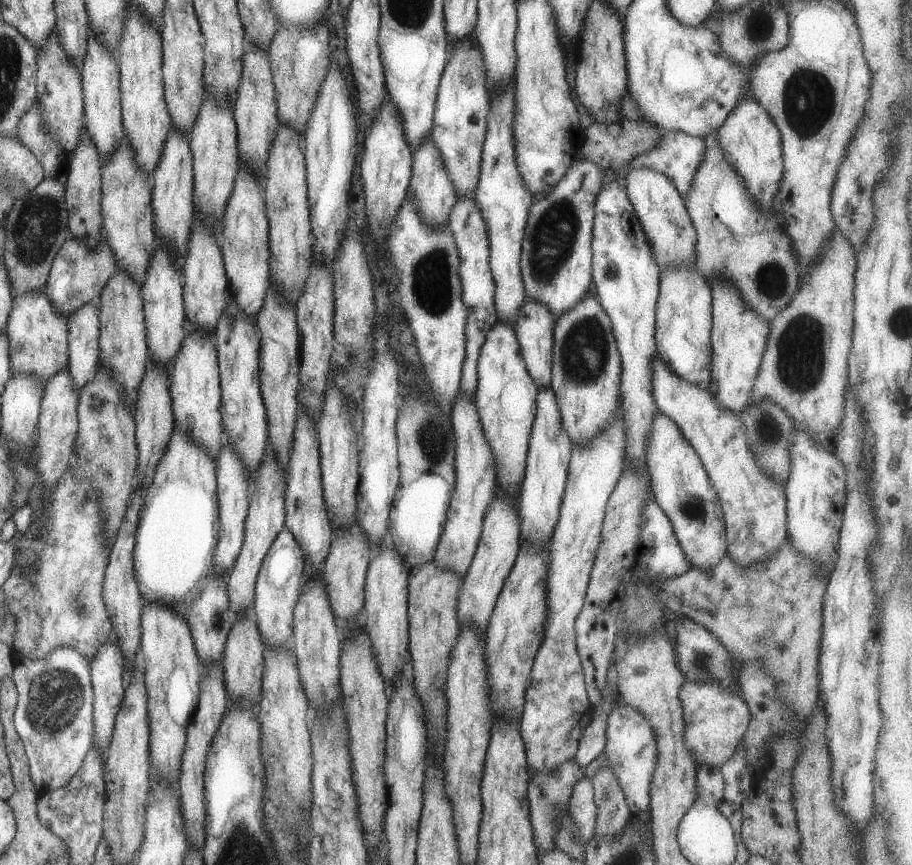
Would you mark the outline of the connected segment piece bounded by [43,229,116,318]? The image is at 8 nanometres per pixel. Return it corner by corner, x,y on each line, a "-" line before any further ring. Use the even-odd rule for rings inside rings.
103,229
99,230
99,240
92,247
85,246
85,242
81,242
77,238
69,237
61,244
57,254
53,257
43,291
49,298
49,302
53,304
55,312
68,318
71,312
75,312
86,302
98,299
107,279
115,270
113,252
107,244

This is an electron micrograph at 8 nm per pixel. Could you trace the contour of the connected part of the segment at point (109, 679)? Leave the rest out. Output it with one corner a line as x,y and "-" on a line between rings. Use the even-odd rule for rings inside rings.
111,637
109,640
105,640
95,656
91,658
90,665
90,681
93,693
93,712
92,712
92,723
93,723
93,750
97,750
100,755
105,754
105,750
108,748
109,739
112,733
114,725
114,718
117,710
119,710
119,704
123,698
124,687
126,685
126,675
123,670
123,654
121,650
117,648
114,638

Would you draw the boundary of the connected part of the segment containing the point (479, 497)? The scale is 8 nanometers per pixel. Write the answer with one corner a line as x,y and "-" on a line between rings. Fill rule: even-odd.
461,391
457,392
450,416
451,430
455,438
455,458
453,458
455,484
453,484
453,496
448,502
446,519
443,522
443,530
441,530
432,561
435,568
451,570
459,576
465,576
475,554
479,536
481,536
487,504
493,497
495,466
493,466
491,447
487,444
481,424
479,424
474,400

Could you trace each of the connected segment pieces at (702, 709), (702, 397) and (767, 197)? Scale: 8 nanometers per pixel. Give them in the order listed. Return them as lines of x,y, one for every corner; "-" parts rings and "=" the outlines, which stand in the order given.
687,678
683,679
683,684
681,684
681,688
679,688
678,692
678,698
679,702
681,704
682,708
682,714
683,714
683,746
687,748
687,752
689,752
689,756
693,758
693,762
696,766
711,766
711,768
717,768
719,769
720,766
723,766
727,760
729,760
729,756
733,756
735,754
735,750
739,748
739,742
742,742
742,736
745,732
745,729
748,726
748,722
750,720
750,712
747,708
747,704
745,704
745,700
741,698
741,693
739,691
737,692
727,692
725,688
721,688
717,682
693,682
693,680
687,680
=
656,356
651,360
651,396
655,400
655,406
659,412
668,416
681,430
683,438
689,442
689,446
697,451
699,460
703,463
709,475
711,486
719,499
727,542
727,556
737,562
743,568
753,566
759,559
764,559
777,550
777,546
783,544
786,539
786,498
783,486
773,480
771,476
763,476
763,470
755,464
753,452
747,446
745,438
745,426
741,424
741,416
737,412
729,412
721,408
713,396
705,390
704,384
691,384
671,372
669,366
665,366
=
747,92
743,100
733,106
729,116
717,129
715,138
719,148
723,150
725,160
743,178
751,200
761,210
771,210
773,197
777,193
783,174
781,136
767,112
761,108
751,92

